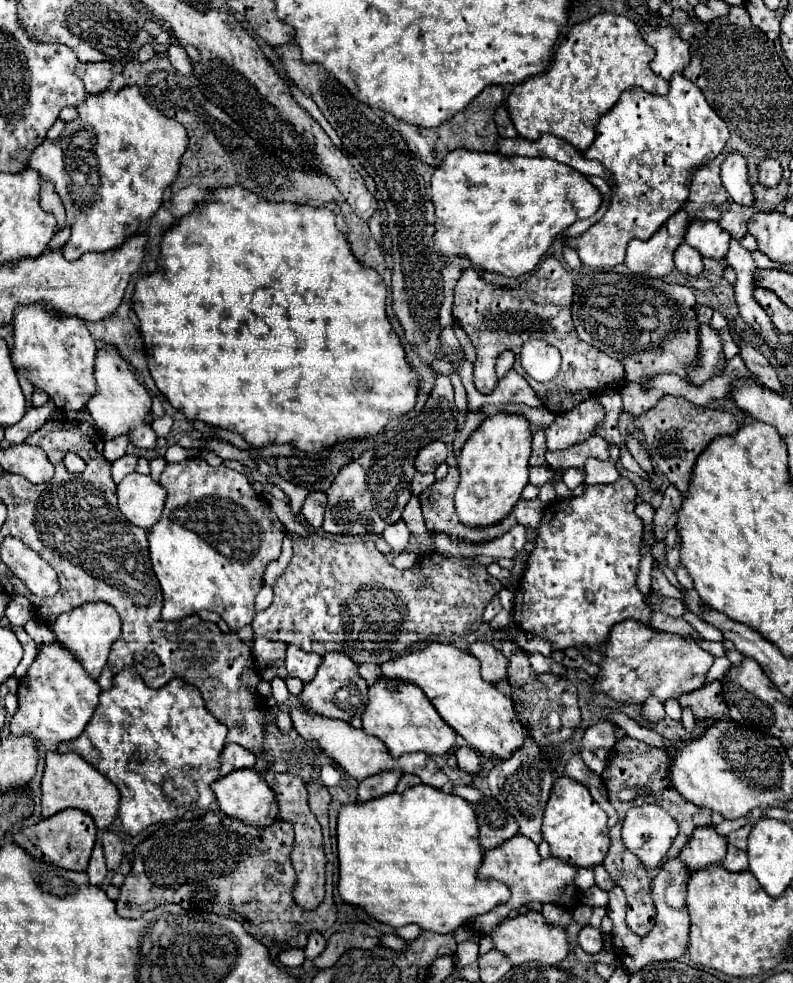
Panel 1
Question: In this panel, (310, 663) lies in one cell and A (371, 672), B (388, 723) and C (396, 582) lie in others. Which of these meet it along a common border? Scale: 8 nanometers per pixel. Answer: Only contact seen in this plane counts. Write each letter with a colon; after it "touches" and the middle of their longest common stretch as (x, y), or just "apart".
A: apart
B: apart
C: touches (305, 651)

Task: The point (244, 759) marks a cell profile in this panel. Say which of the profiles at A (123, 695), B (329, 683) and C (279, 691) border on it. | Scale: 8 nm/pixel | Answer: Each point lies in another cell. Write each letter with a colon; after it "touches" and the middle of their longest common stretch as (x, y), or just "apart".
A: touches (220, 761)
B: apart
C: apart

